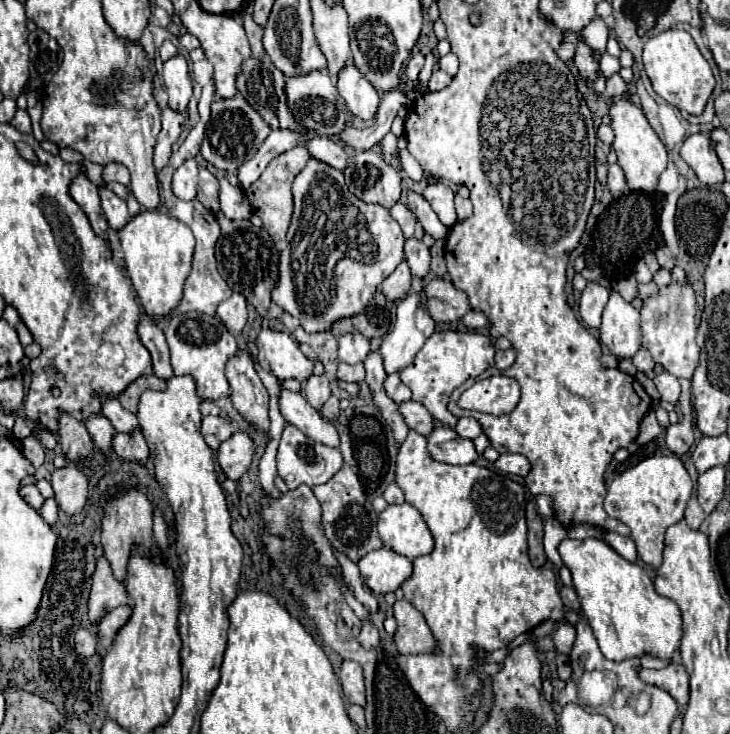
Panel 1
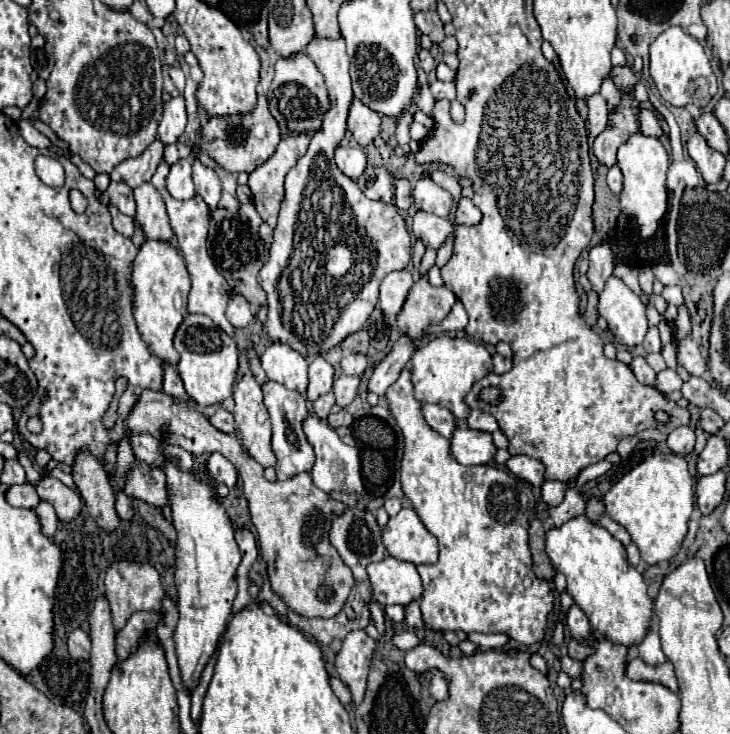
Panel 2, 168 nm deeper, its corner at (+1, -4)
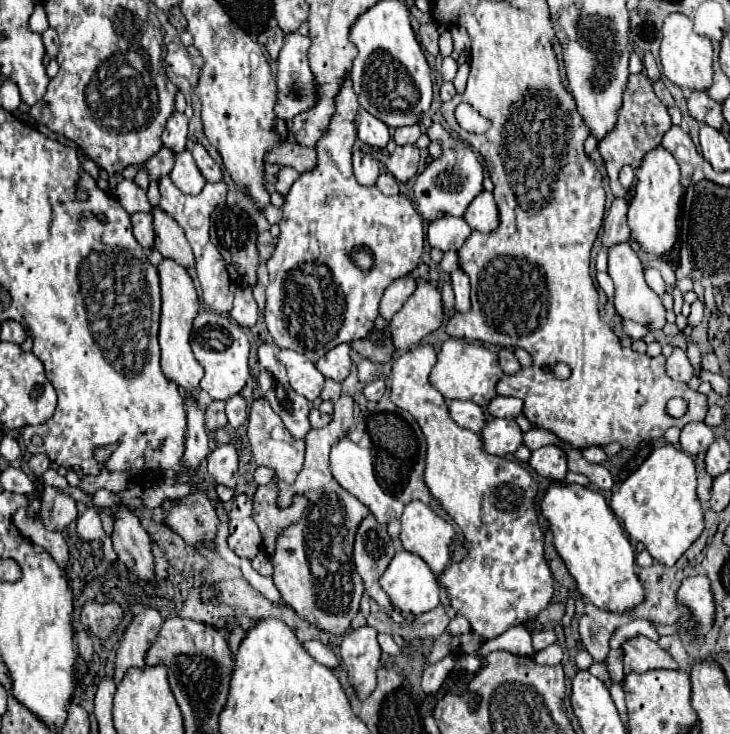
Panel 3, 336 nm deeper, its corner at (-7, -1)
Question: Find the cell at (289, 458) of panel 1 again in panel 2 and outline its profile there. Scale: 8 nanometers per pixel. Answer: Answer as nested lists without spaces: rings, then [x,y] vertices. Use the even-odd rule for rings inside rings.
[[[267,382],[263,386],[263,394],[265,394],[265,406],[269,408],[271,414],[271,422],[273,422],[273,454],[277,456],[277,464],[275,464],[275,472],[277,472],[277,480],[289,480],[301,472],[311,474],[313,470],[313,446],[307,442],[301,424],[307,416],[307,406],[305,406],[305,398],[299,392],[287,390],[285,386],[277,384],[277,382]]]

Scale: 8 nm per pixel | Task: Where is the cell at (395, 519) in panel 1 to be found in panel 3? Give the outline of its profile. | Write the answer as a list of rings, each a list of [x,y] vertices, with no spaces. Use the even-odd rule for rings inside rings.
[[[411,501],[405,505],[405,511],[401,515],[401,543],[407,551],[419,555],[435,575],[443,573],[451,559],[451,541],[455,539],[455,527],[437,515],[429,505],[421,501]]]

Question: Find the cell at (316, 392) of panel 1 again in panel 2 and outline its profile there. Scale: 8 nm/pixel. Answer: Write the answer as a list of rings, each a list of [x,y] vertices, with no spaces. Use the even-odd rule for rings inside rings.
[[[317,358],[309,364],[309,386],[307,386],[307,398],[315,402],[319,396],[331,392],[333,386],[333,368],[323,358]]]

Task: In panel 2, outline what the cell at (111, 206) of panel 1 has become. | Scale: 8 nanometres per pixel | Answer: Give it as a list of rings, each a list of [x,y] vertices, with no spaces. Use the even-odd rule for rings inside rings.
[[[109,204],[109,212],[111,212],[111,218],[113,218],[113,228],[115,228],[119,234],[123,234],[123,236],[131,238],[131,236],[133,236],[133,230],[135,230],[133,218],[129,218],[129,216],[121,214],[121,212],[119,212],[119,208],[115,208],[113,204]]]

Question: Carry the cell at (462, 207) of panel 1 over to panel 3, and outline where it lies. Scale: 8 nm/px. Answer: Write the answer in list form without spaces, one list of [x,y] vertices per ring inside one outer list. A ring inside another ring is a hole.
[[[483,191],[473,199],[469,209],[465,211],[465,221],[469,223],[471,229],[481,233],[491,233],[493,229],[497,229],[499,211],[491,191]]]

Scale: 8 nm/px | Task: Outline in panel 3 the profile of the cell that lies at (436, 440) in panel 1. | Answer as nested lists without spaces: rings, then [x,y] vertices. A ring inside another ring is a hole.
[[[493,419],[481,431],[483,447],[491,455],[513,455],[523,445],[523,431],[515,419]]]

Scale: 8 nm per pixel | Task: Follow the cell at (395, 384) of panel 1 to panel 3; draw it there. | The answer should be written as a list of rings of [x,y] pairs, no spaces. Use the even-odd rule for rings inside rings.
[[[433,345],[413,347],[397,361],[393,361],[391,401],[397,407],[409,411],[421,425],[421,431],[427,437],[425,483],[431,489],[433,497],[463,529],[469,541],[469,557],[459,565],[449,565],[447,571],[437,577],[437,581],[447,591],[451,605],[457,607],[457,613],[471,623],[473,633],[481,635],[483,639],[493,639],[505,633],[509,627],[533,619],[541,609],[547,607],[553,595],[553,577],[549,575],[549,565],[543,557],[543,533],[539,529],[533,505],[537,495],[537,483],[519,461],[485,453],[485,449],[481,449],[481,435],[469,429],[461,429],[449,417],[445,397],[429,383],[429,373],[435,363],[437,351],[433,349]]]

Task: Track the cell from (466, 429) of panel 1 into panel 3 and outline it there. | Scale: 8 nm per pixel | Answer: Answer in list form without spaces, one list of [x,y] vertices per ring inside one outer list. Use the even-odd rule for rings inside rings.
[[[497,395],[491,403],[489,403],[489,413],[493,417],[503,417],[503,419],[515,419],[517,415],[523,413],[523,401],[517,397],[503,397]]]

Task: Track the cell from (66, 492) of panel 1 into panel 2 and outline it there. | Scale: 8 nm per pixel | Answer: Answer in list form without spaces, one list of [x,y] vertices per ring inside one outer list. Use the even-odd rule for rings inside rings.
[[[47,476],[47,478],[41,478],[35,488],[41,500],[47,500],[55,506],[59,520],[73,520],[81,512],[83,500],[79,492],[67,488],[61,480]]]

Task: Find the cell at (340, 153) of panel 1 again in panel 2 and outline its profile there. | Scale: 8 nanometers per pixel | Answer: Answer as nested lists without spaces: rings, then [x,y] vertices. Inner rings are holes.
[[[339,146],[337,152],[335,152],[335,164],[345,176],[355,180],[365,170],[367,160],[365,160],[365,154],[363,154],[361,148],[343,148],[343,146]]]

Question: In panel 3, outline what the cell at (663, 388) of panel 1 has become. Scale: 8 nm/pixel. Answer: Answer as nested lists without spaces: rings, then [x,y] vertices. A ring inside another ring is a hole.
[[[675,349],[671,353],[671,357],[667,359],[667,375],[677,379],[677,381],[685,381],[685,383],[695,375],[695,369],[689,363],[689,359],[687,359],[683,349]]]

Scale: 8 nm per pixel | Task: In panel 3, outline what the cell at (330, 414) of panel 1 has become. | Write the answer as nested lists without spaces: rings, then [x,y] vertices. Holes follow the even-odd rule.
[[[325,379],[325,389],[321,393],[323,401],[337,401],[341,397],[341,383],[333,379]]]

